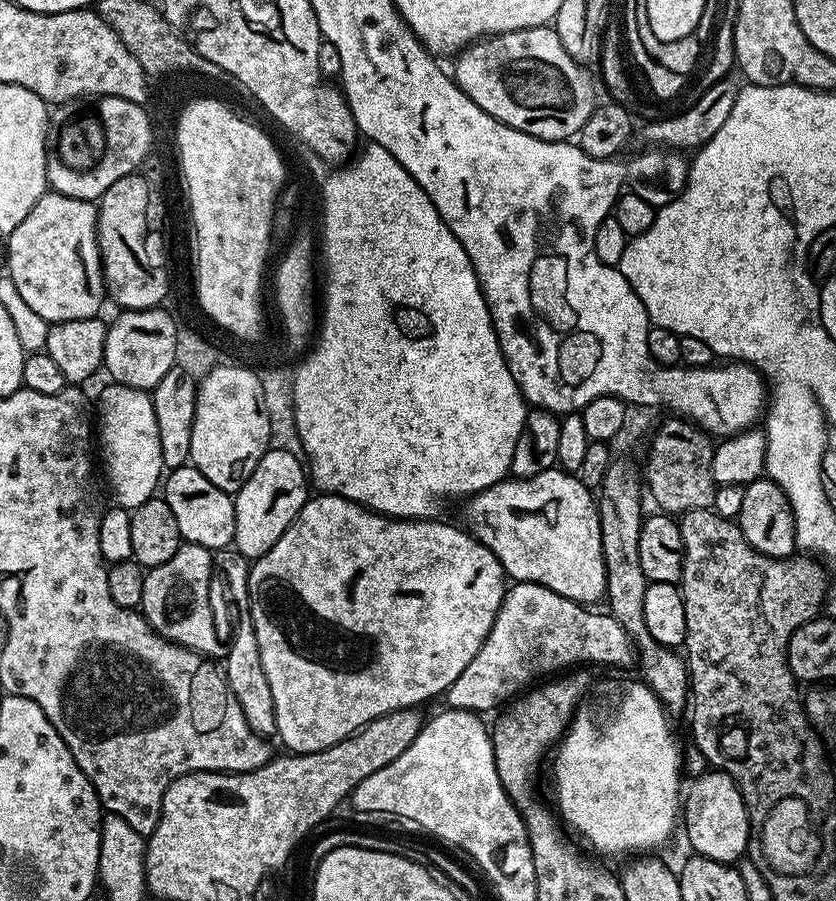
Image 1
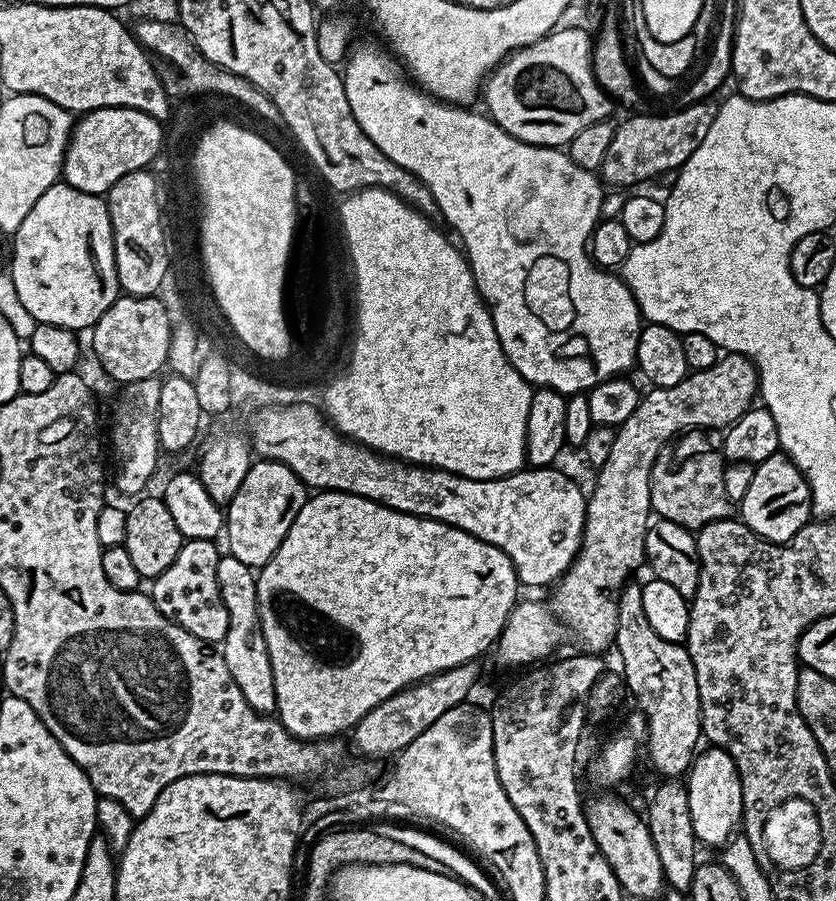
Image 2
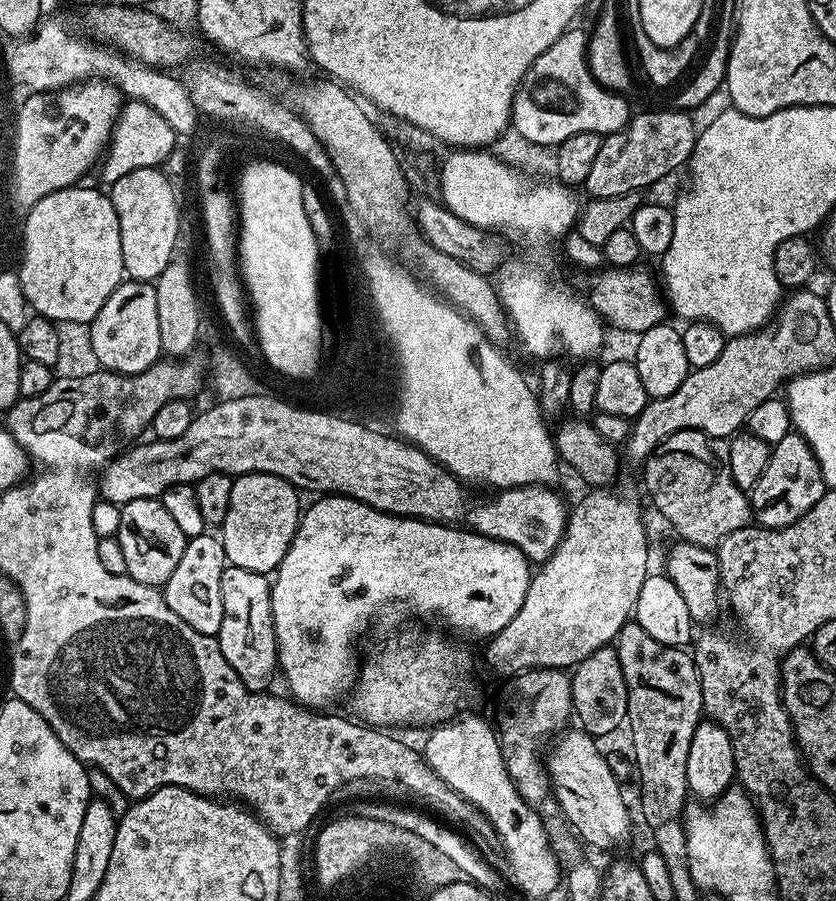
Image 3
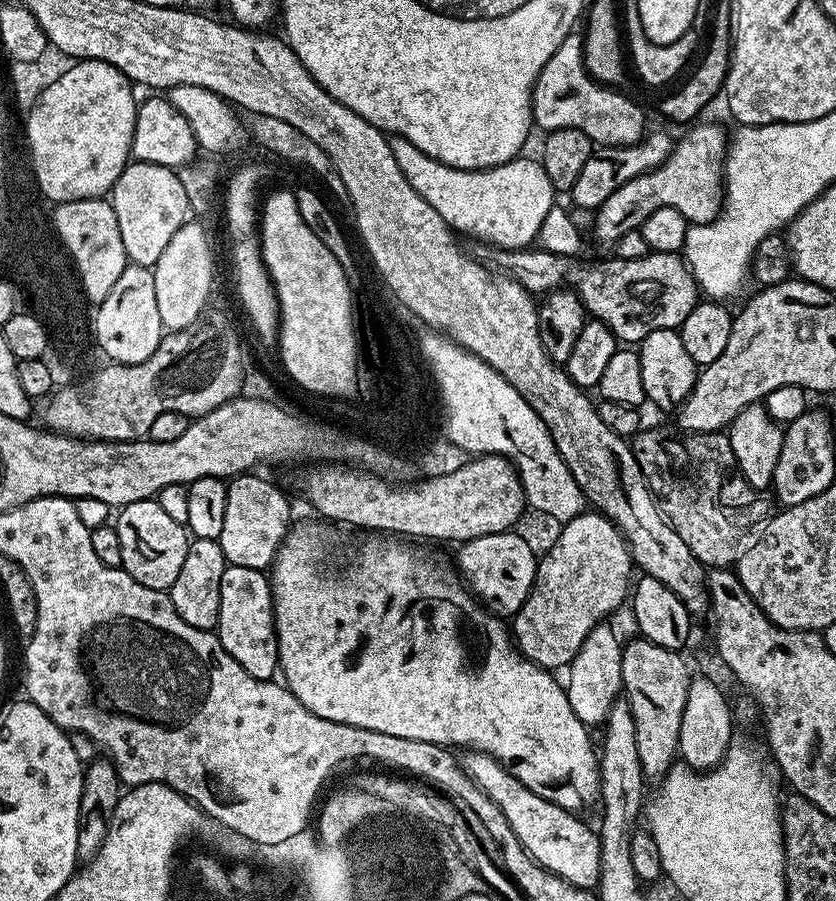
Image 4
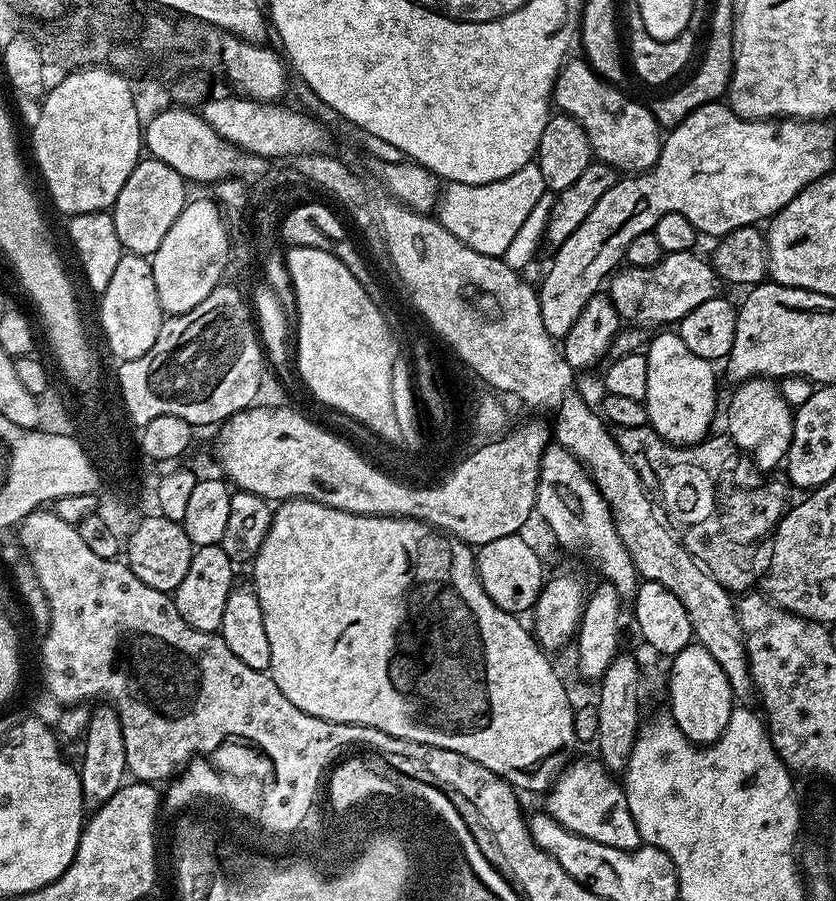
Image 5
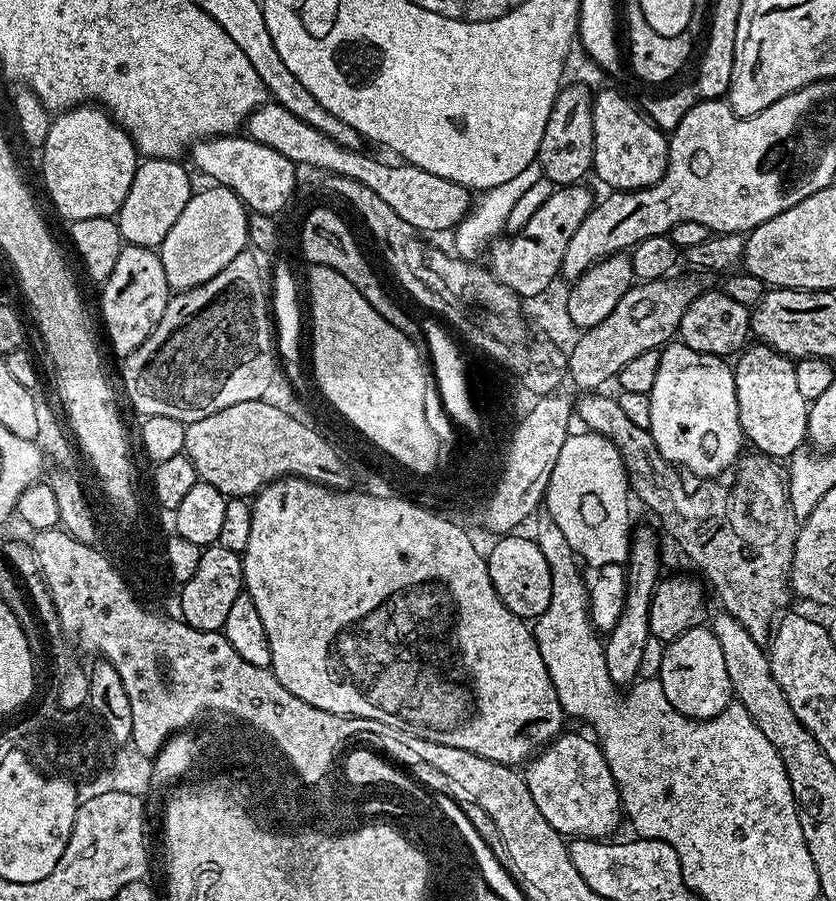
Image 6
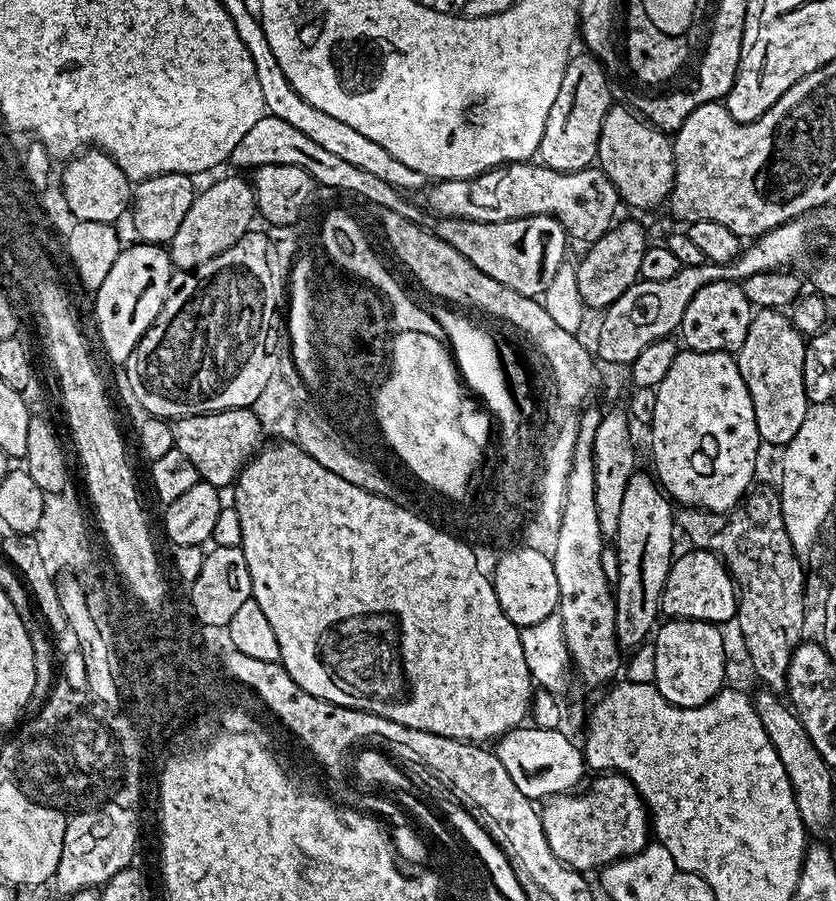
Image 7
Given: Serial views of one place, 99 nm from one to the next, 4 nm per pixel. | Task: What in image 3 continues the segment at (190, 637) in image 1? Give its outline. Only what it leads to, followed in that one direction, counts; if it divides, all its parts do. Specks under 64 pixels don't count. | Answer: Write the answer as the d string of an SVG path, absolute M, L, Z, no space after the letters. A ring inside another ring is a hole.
M205 534L189 539L182 559L174 574L163 586L166 606L186 622L186 626L194 626L198 634L219 637L222 626L222 570L226 567L224 547L219 535Z

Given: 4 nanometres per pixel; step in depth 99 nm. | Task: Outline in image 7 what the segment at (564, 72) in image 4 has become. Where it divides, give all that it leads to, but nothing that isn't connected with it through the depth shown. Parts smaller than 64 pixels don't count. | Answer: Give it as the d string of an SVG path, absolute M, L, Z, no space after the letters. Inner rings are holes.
M631 107L608 109L602 122L602 134L598 138L598 167L614 182L621 201L632 208L656 208L663 205L672 195L672 183L676 177L676 155L672 149L672 140L659 128L652 127L647 120L641 118Z

